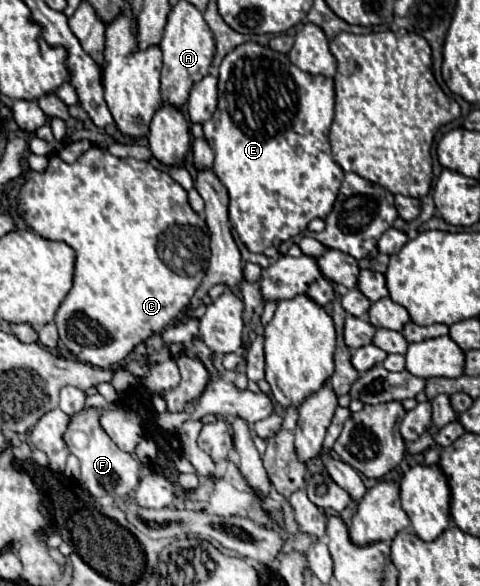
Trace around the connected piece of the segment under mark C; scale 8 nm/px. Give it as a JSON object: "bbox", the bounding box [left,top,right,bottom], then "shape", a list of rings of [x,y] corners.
{"bbox":[16,145,210,369],"shape":[[[96,145],[74,163],[50,155],[46,171],[24,171],[24,183],[16,201],[16,211],[28,229],[48,241],[62,241],[76,253],[74,285],[58,307],[54,323],[60,341],[82,363],[100,369],[120,365],[138,343],[144,343],[176,321],[178,313],[188,307],[206,273],[210,239],[204,217],[190,209],[182,185],[148,161],[114,157]]]}

